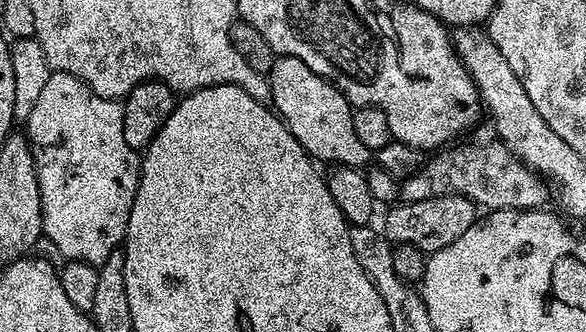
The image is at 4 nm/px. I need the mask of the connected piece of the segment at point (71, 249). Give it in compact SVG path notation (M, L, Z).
M52 71L37 96L37 105L33 105L25 120L25 127L41 191L43 234L57 245L64 260L92 265L104 263L109 253L120 250L126 240L129 213L139 188L141 159L132 147L125 145L123 103L93 93L69 73Z

